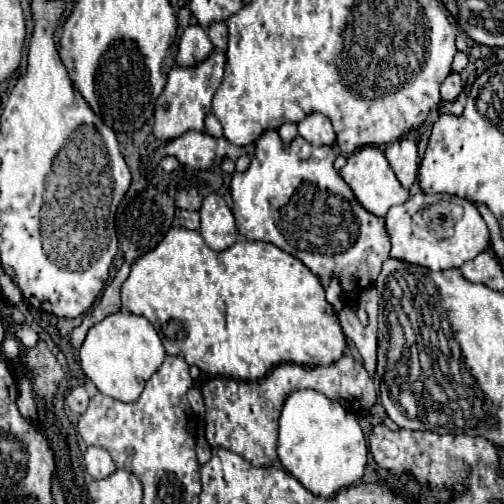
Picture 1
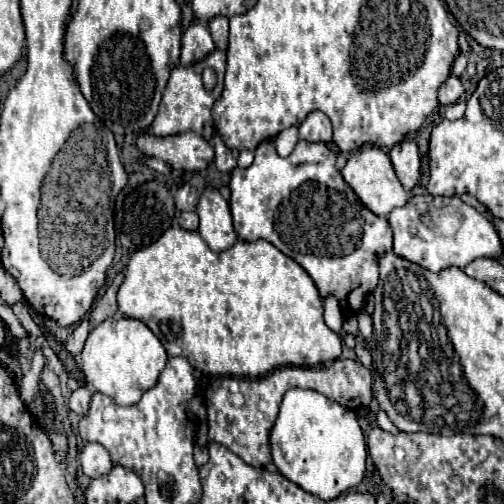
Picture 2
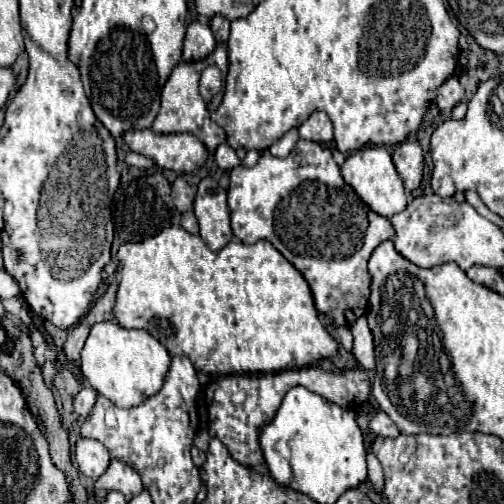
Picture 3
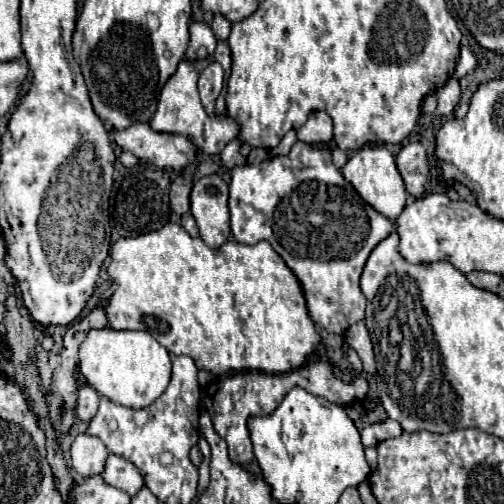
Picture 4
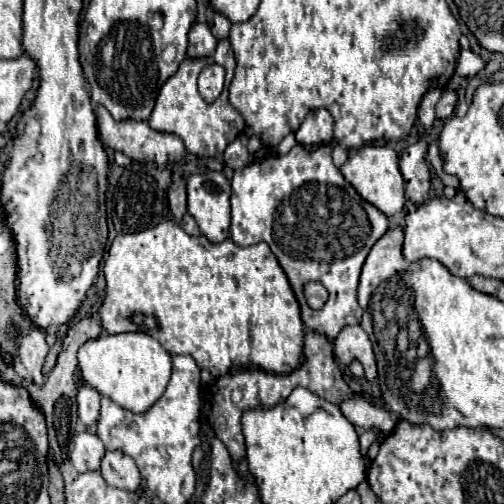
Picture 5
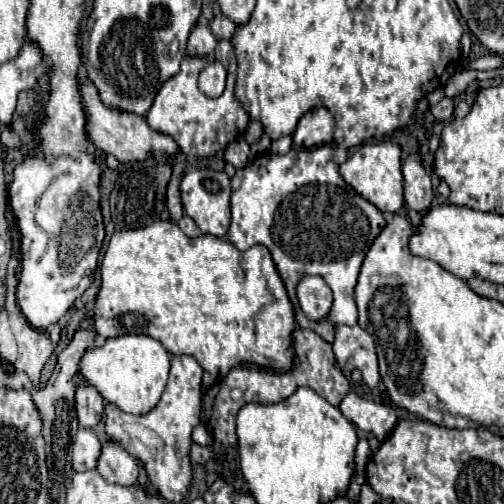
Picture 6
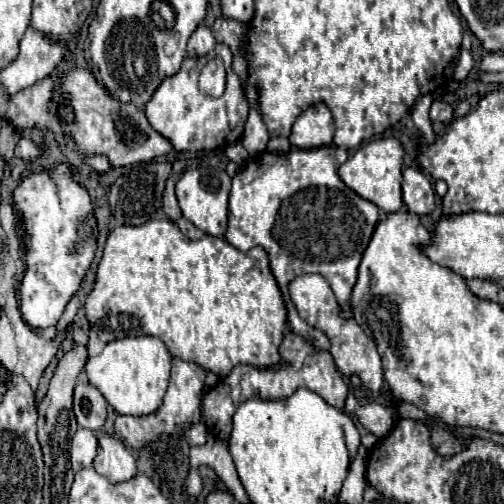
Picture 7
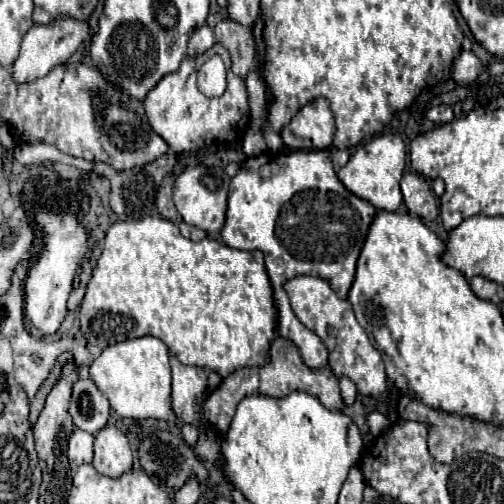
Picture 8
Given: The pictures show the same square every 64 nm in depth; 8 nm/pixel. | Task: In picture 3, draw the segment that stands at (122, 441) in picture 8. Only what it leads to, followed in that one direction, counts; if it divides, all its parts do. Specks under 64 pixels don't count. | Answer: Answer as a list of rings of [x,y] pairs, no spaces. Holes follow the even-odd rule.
[[[112,458],[110,460],[110,466],[108,470],[94,482],[96,490],[118,490],[122,492],[126,498],[132,498],[136,494],[142,492],[142,480],[140,480],[140,474],[124,464],[122,460],[116,460]]]

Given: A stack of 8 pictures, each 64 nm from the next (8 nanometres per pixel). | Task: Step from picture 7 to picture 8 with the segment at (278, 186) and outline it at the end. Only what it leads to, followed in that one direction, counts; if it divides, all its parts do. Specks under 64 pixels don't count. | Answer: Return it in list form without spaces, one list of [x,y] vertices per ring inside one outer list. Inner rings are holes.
[[[298,150],[292,154],[248,158],[230,180],[226,224],[220,238],[230,248],[260,250],[264,254],[278,310],[276,334],[298,346],[300,358],[310,370],[322,370],[328,364],[328,350],[294,316],[284,284],[302,274],[318,276],[330,282],[340,298],[346,298],[354,280],[356,258],[374,214],[376,208],[372,204],[360,200],[340,184],[332,168],[330,150]]]

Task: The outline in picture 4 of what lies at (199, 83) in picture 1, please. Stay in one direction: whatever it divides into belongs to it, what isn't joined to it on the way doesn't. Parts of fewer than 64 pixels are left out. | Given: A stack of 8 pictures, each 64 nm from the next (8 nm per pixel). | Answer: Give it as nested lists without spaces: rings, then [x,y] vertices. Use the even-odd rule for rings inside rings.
[[[226,40],[218,42],[218,48],[216,48],[216,52],[212,54],[210,60],[194,60],[194,62],[182,60],[178,64],[178,70],[168,78],[168,82],[164,84],[164,88],[160,92],[158,108],[156,108],[156,114],[150,120],[150,126],[156,132],[182,134],[182,136],[186,136],[194,144],[194,148],[198,152],[204,152],[208,156],[216,156],[216,154],[220,154],[224,150],[224,146],[228,142],[232,142],[238,136],[240,124],[232,116],[228,116],[224,94],[220,94],[220,98],[216,100],[216,112],[214,112],[214,116],[206,114],[206,110],[204,110],[204,106],[200,102],[200,96],[198,96],[198,90],[196,90],[196,82],[198,82],[198,74],[208,66],[208,62],[220,62],[220,64],[224,64],[224,72],[230,74],[232,54],[230,54],[230,48],[228,48]]]

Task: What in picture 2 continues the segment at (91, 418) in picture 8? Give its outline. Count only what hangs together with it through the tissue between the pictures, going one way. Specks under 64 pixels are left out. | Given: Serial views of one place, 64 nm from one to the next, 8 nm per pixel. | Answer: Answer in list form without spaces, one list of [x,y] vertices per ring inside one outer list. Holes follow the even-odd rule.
[[[82,386],[82,388],[78,388],[76,392],[72,392],[68,406],[70,406],[70,410],[76,412],[76,414],[86,414],[88,408],[90,408],[90,400],[92,400],[92,392],[90,392],[86,386]]]

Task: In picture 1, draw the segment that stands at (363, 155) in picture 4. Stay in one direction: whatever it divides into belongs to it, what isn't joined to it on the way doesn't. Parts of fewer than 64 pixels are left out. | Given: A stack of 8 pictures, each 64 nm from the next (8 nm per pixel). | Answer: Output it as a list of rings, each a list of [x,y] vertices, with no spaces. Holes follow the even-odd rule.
[[[364,146],[360,150],[356,150],[354,154],[348,156],[346,166],[340,170],[340,176],[344,178],[344,182],[352,188],[354,196],[358,198],[358,202],[372,214],[376,216],[386,216],[386,212],[396,206],[396,204],[404,204],[410,194],[406,188],[402,188],[402,184],[398,182],[396,174],[392,172],[384,152],[376,146]]]

